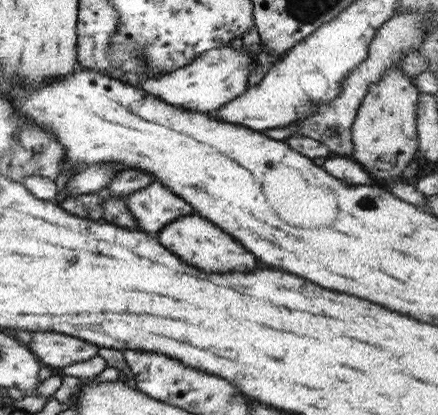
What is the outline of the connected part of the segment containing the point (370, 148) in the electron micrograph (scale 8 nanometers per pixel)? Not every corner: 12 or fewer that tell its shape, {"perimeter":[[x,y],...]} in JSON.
{"perimeter":[[396,64],[350,127],[354,160],[396,181],[417,157],[419,92]]}

